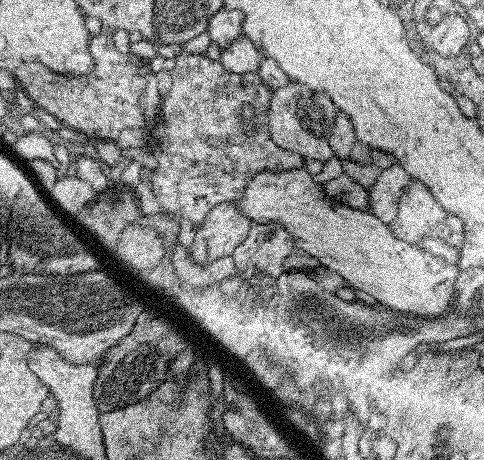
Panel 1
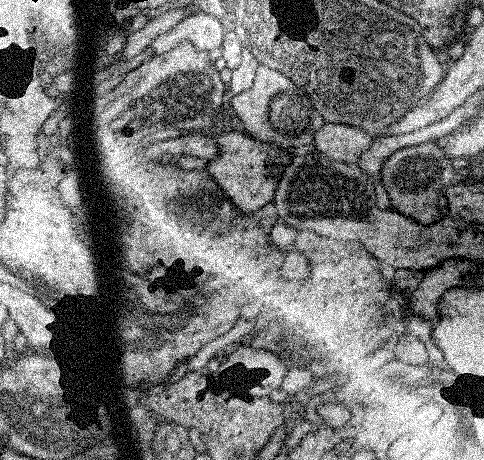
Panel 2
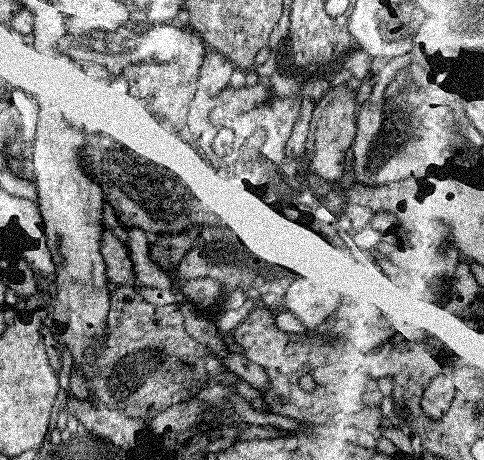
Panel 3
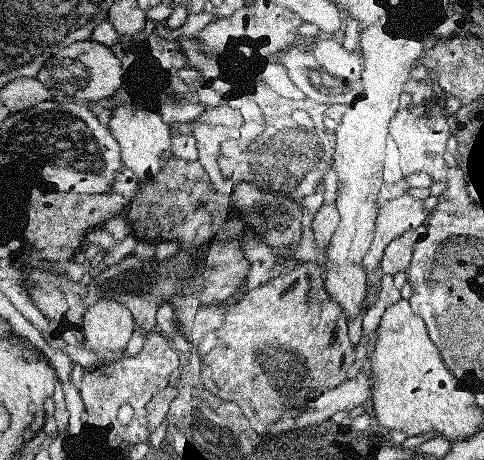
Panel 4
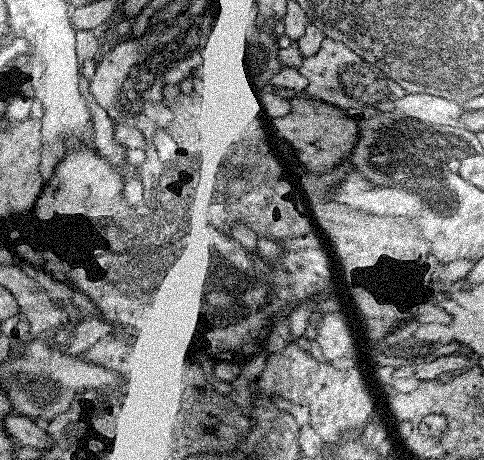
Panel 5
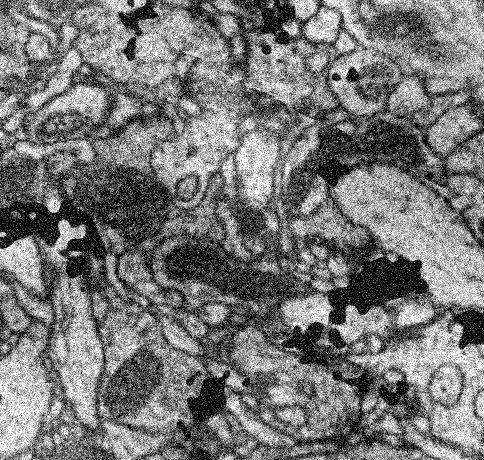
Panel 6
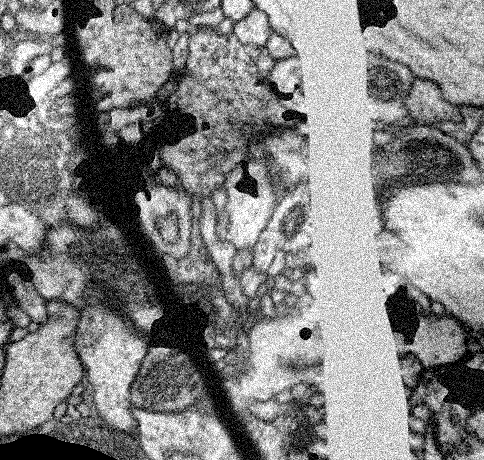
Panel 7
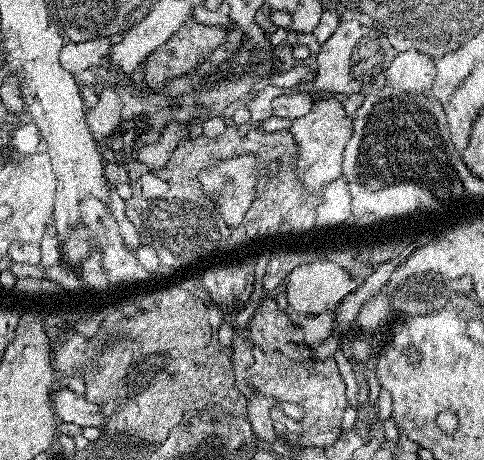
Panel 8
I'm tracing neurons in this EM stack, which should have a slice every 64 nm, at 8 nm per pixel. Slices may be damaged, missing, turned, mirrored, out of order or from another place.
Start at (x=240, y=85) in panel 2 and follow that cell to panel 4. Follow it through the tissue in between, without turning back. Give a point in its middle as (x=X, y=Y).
(x=104, y=34)

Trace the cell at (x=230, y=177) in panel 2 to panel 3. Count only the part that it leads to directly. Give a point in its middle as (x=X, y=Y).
(x=331, y=129)

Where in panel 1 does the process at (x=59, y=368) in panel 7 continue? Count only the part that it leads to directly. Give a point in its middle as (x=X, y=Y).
(x=4, y=395)

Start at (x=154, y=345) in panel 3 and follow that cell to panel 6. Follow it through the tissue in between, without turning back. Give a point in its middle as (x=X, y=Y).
(x=148, y=384)

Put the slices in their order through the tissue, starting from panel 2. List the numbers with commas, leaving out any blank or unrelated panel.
2, 5, 8, 4, 3, 6, 7, 1

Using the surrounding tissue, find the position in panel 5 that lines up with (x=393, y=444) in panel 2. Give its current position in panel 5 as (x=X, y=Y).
(x=426, y=419)

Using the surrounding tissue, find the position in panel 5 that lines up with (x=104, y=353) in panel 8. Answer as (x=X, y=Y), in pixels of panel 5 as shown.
(x=64, y=390)

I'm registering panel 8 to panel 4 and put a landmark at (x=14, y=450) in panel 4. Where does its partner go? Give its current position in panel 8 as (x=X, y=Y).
(x=432, y=448)

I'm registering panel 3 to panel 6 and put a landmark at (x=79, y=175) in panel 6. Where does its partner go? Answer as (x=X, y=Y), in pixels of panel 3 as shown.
(x=81, y=141)

